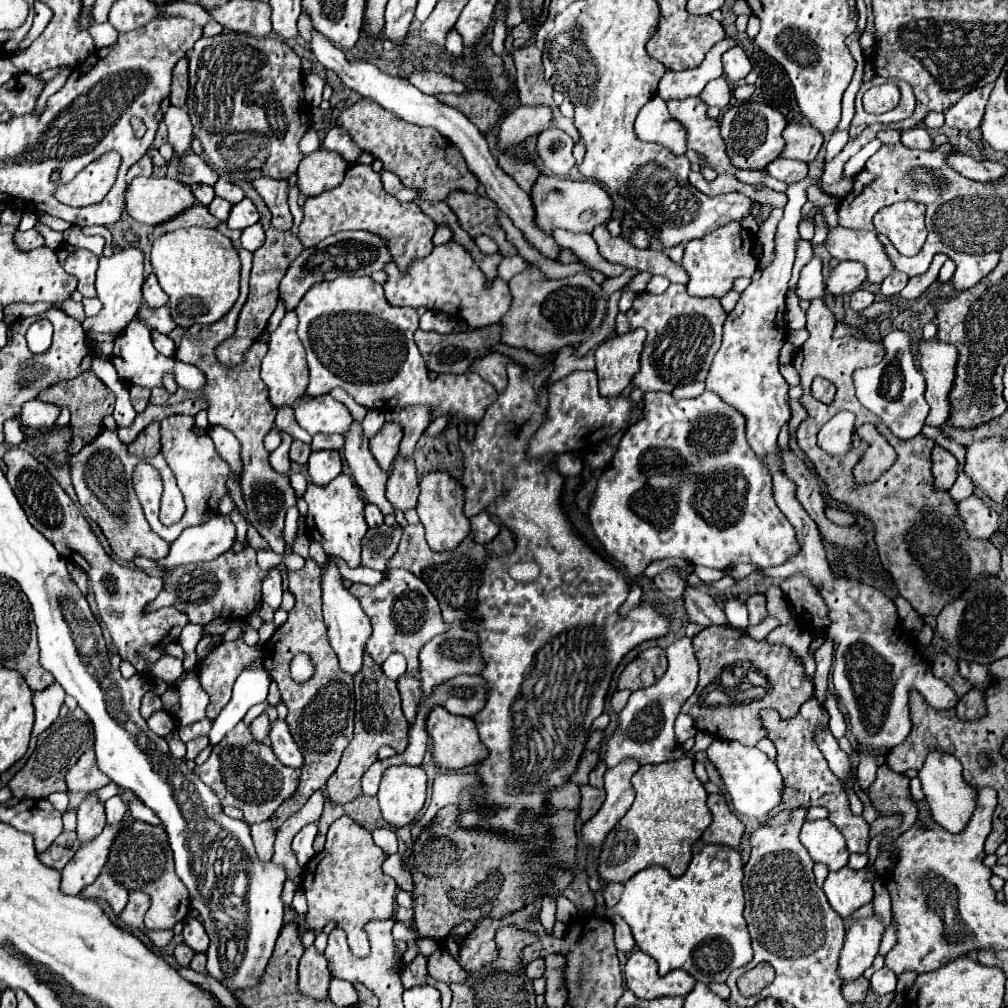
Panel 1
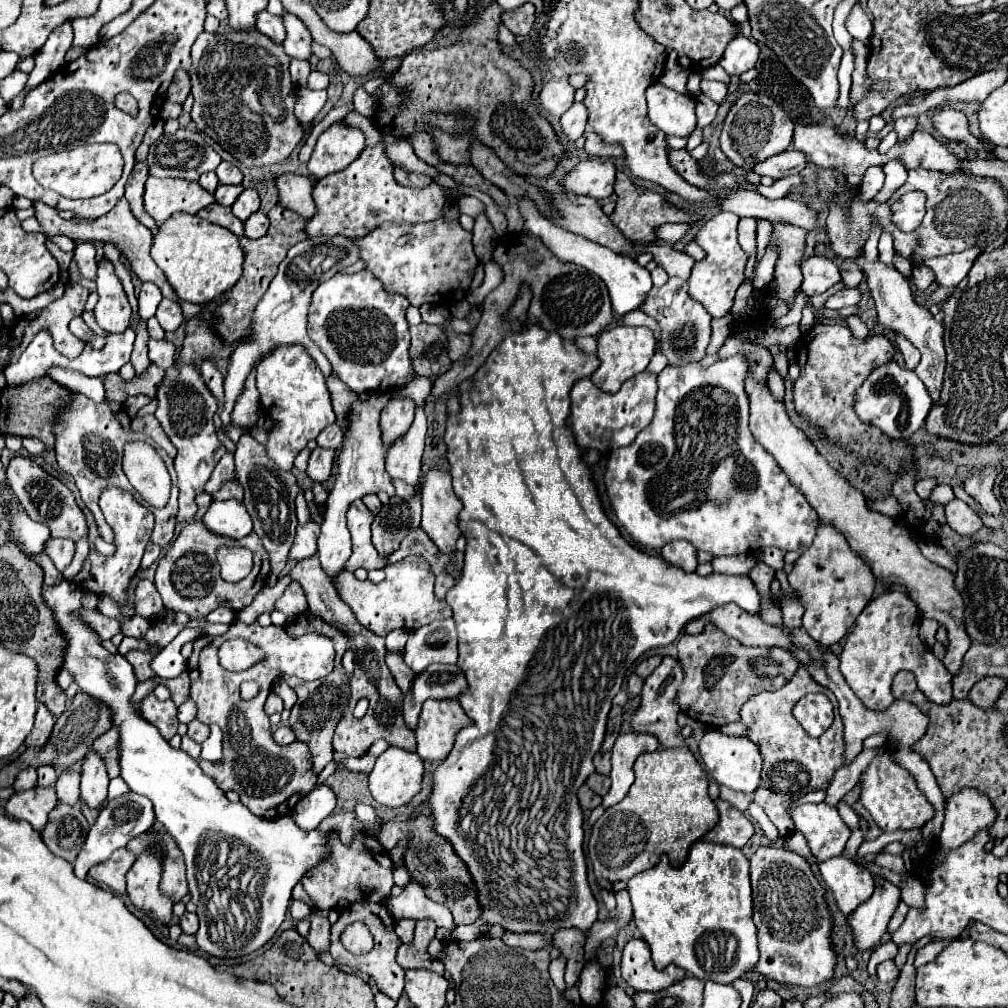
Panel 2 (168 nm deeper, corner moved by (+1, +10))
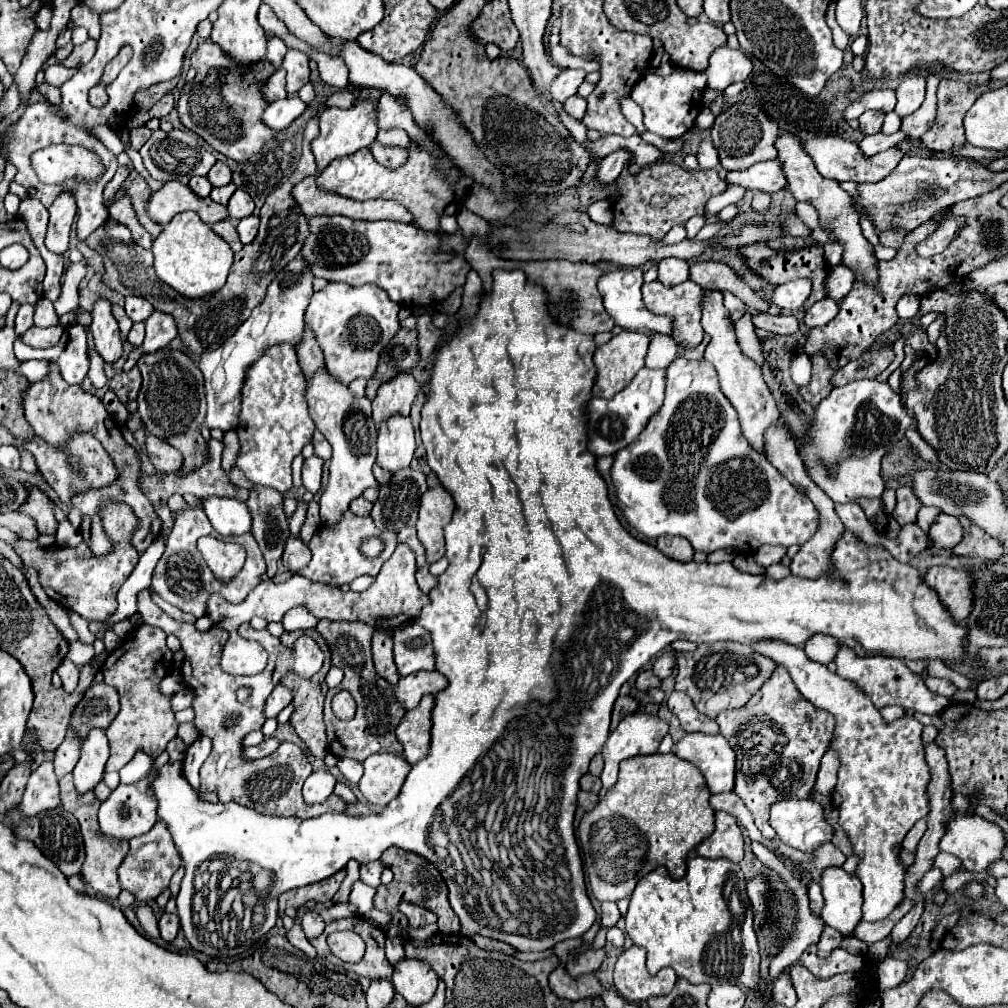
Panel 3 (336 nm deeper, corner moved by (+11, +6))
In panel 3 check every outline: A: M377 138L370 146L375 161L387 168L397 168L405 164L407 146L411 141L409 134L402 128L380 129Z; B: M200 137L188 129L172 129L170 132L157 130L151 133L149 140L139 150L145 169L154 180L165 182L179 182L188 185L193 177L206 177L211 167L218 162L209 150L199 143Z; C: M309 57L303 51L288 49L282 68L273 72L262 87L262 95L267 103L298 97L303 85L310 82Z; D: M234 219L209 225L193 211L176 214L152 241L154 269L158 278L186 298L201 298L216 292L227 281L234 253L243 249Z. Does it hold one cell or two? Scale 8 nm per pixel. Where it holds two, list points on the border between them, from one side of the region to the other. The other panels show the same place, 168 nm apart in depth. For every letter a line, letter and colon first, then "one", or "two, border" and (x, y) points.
A: two, border (376, 140), (387, 145), (400, 145), (405, 149)
B: one
C: two, border (282, 68), (285, 73), (284, 91), (286, 96)
D: two, border (212, 225), (212, 229), (234, 252)

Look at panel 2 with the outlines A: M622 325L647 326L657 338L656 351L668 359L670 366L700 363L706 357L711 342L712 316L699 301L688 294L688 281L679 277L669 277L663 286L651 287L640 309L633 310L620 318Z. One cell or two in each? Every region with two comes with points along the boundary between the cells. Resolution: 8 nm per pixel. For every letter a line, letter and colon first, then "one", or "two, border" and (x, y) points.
A: two, border (640, 309), (647, 313), (658, 326), (657, 337)

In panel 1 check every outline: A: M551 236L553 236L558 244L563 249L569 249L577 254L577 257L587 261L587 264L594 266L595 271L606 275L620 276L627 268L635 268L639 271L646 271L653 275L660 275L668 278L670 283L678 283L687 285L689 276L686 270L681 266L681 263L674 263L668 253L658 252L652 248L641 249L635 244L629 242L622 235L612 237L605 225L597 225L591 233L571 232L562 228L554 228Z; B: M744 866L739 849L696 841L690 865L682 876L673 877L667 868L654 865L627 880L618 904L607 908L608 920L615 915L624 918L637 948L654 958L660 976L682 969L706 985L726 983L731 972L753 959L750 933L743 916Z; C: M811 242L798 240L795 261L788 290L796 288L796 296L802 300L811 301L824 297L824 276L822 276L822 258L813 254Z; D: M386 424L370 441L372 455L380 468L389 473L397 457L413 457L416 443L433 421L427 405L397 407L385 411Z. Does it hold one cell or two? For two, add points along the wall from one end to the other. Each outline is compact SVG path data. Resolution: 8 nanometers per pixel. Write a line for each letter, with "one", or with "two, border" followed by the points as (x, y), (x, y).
A: two, border (591, 233), (590, 235), (595, 242), (596, 250), (608, 262), (619, 263), (626, 268)
B: one
C: two, border (813, 254), (799, 271), (796, 288)
D: two, border (387, 422), (395, 421), (403, 430), (397, 456)

